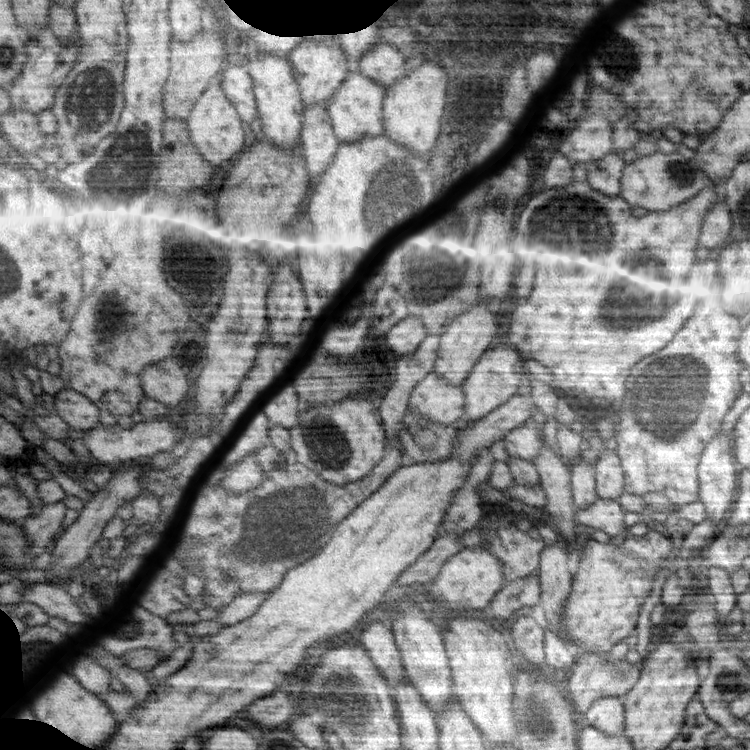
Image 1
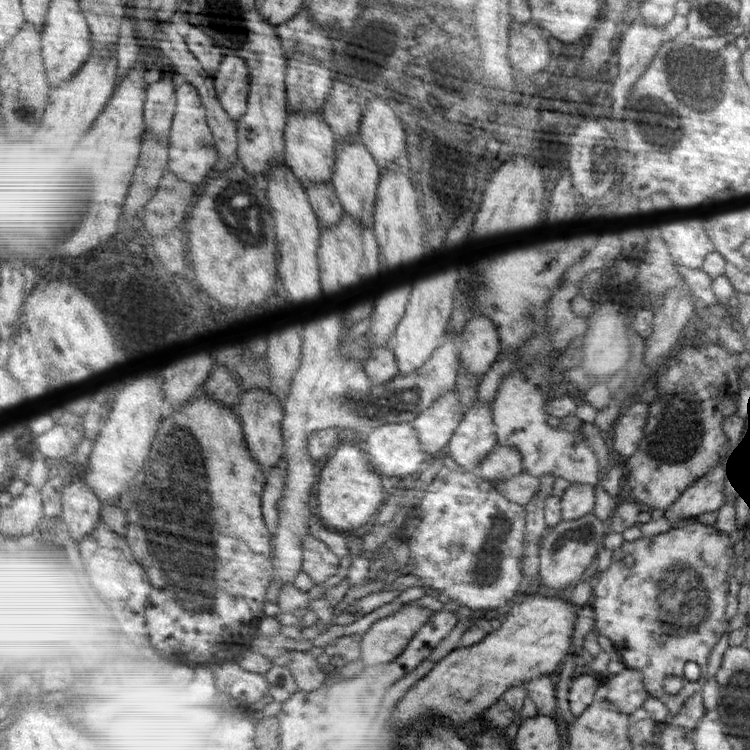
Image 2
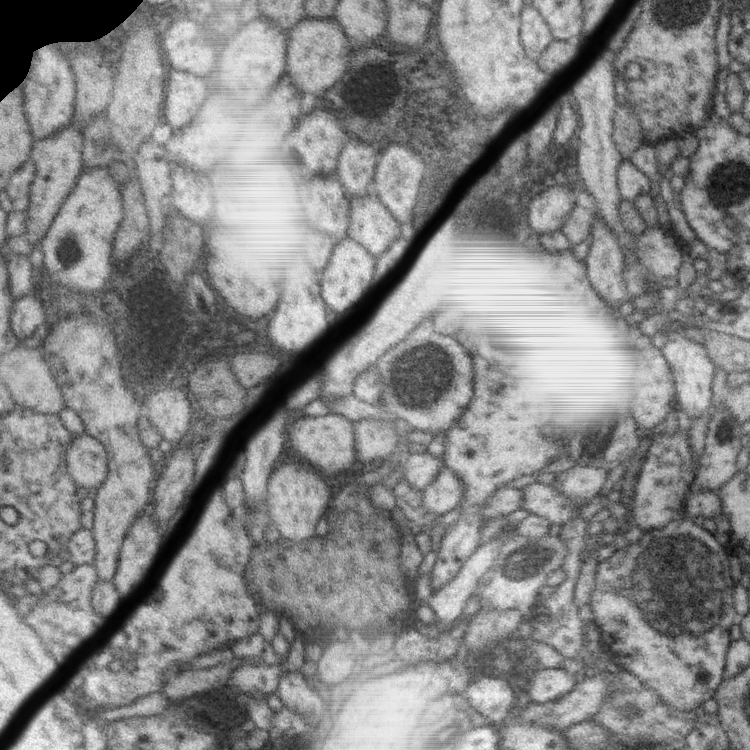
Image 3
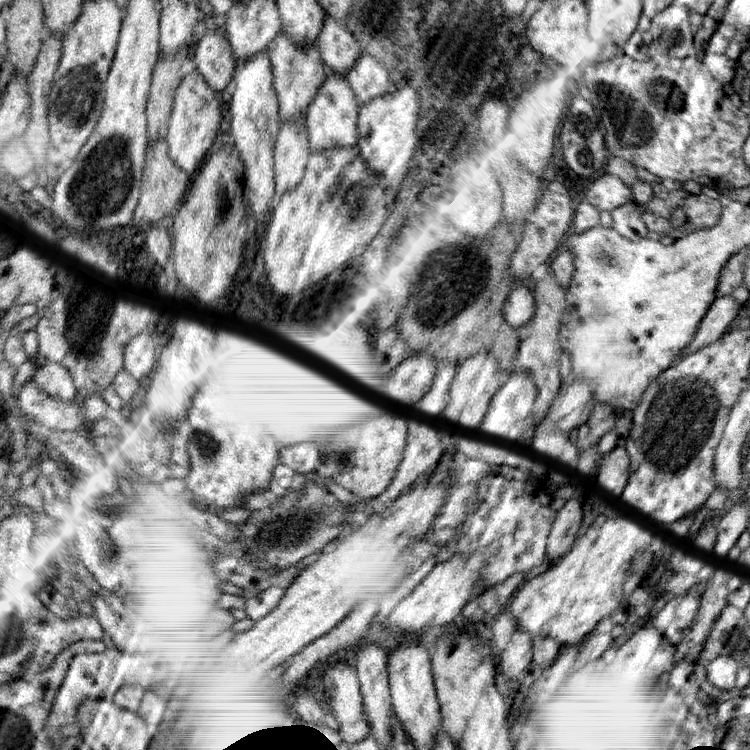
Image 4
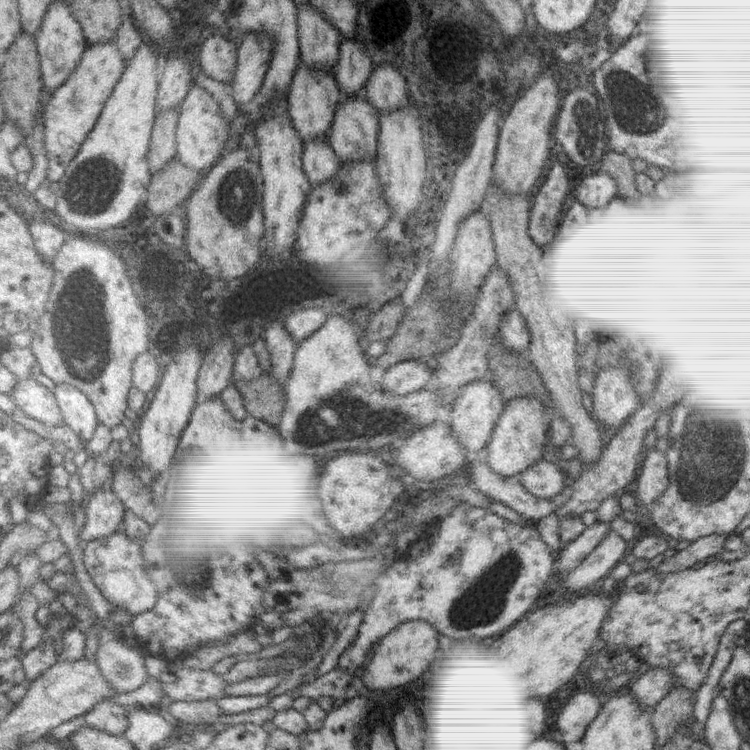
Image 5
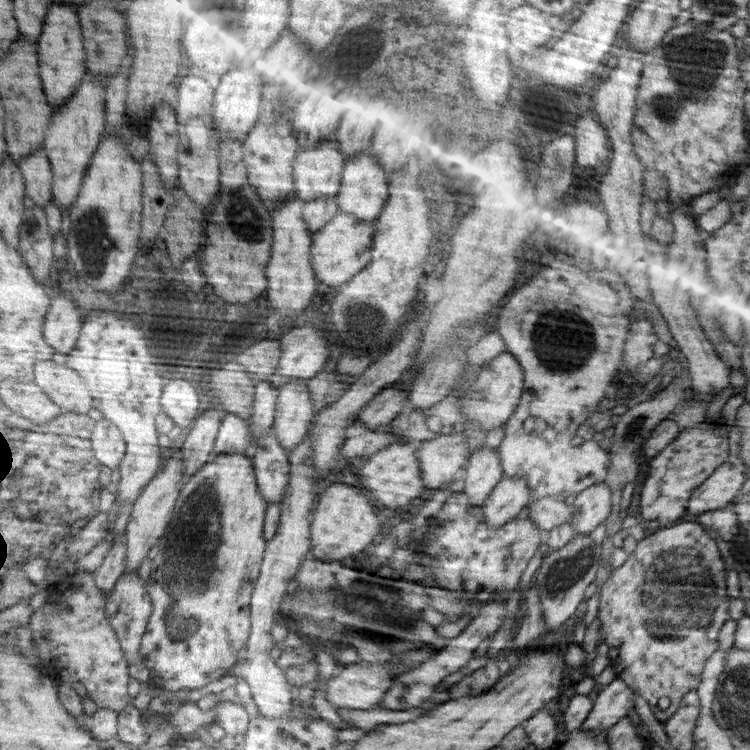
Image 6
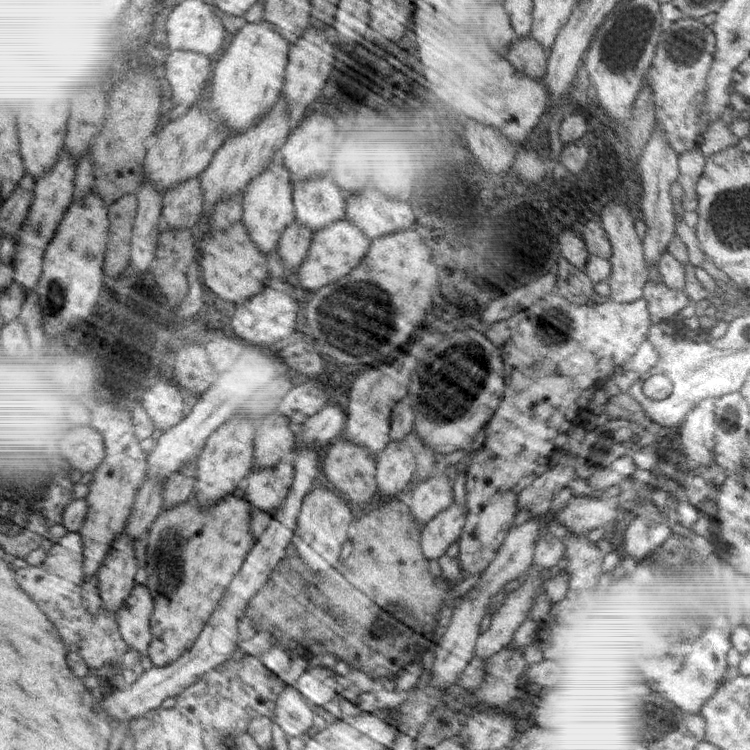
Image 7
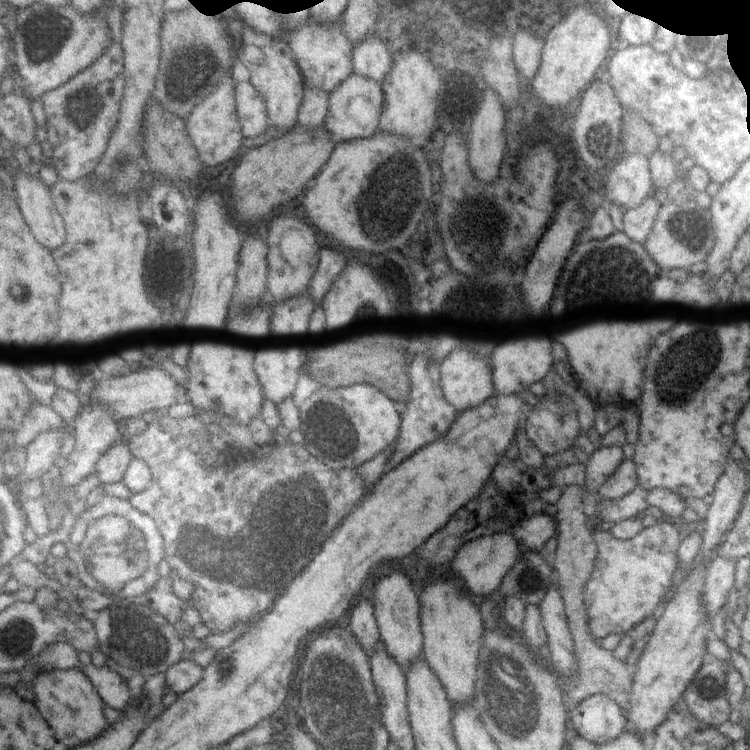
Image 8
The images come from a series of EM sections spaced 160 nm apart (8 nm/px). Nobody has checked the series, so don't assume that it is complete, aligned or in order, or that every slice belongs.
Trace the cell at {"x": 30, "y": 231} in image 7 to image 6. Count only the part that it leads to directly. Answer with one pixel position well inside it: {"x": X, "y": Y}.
{"x": 78, "y": 129}

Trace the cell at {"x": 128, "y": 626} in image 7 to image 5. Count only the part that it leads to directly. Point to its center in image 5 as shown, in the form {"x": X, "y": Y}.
{"x": 118, "y": 566}

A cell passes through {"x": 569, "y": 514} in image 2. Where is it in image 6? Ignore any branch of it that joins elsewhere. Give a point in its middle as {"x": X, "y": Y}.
{"x": 592, "y": 507}

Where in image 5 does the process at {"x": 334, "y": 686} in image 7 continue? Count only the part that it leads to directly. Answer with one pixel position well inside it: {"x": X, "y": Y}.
{"x": 410, "y": 652}

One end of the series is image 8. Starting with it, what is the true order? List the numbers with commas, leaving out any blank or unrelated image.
8, 1, 4, 5, 2, 6, 3, 7

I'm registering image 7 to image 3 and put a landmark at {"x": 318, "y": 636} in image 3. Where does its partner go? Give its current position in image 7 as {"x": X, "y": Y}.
{"x": 315, "y": 647}

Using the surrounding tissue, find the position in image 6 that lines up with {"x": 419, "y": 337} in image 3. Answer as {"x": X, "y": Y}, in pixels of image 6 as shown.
{"x": 468, "y": 355}

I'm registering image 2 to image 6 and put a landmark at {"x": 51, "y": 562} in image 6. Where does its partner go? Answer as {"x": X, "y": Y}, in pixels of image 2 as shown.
{"x": 10, "y": 520}

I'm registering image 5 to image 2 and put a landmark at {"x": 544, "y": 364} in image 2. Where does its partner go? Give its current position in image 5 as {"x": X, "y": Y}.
{"x": 576, "y": 381}

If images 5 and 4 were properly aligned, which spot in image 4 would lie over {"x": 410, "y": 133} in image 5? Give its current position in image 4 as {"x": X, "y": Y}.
{"x": 394, "y": 144}

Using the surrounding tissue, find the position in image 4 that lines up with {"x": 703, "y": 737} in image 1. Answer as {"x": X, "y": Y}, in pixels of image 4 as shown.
{"x": 689, "y": 699}

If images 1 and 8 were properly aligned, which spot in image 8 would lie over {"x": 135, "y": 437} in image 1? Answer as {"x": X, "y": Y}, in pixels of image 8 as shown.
{"x": 98, "y": 398}

